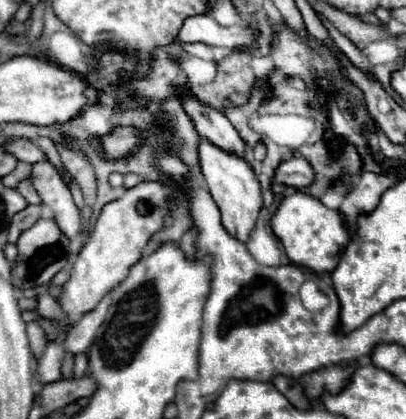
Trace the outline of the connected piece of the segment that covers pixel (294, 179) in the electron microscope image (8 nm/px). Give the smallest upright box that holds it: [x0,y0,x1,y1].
[275,155,317,189]

